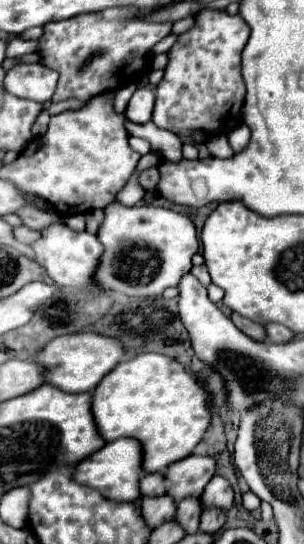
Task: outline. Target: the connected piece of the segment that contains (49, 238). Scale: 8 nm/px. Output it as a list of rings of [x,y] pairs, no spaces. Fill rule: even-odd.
[[[57,222],[55,226],[49,226],[49,230],[41,230],[41,238],[35,244],[31,244],[31,248],[33,248],[35,262],[39,262],[47,270],[49,278],[55,284],[77,288],[83,292],[99,292],[95,288],[93,274],[97,270],[103,246],[95,234],[89,234],[87,230],[75,232],[67,224]]]

